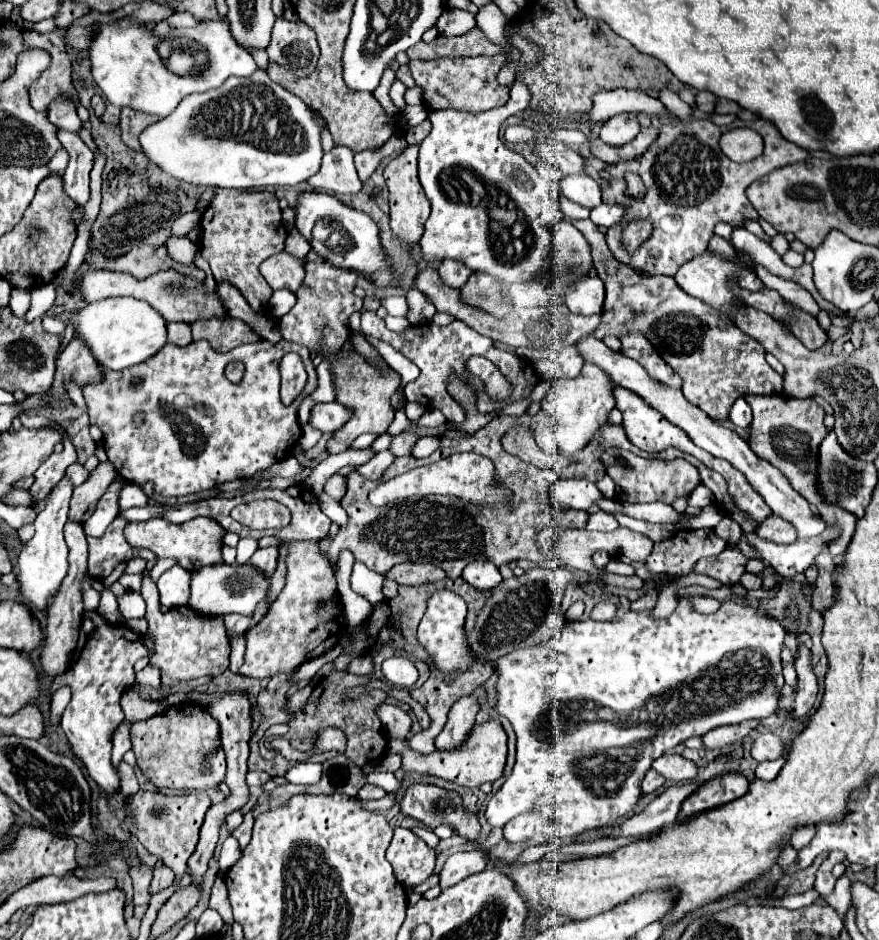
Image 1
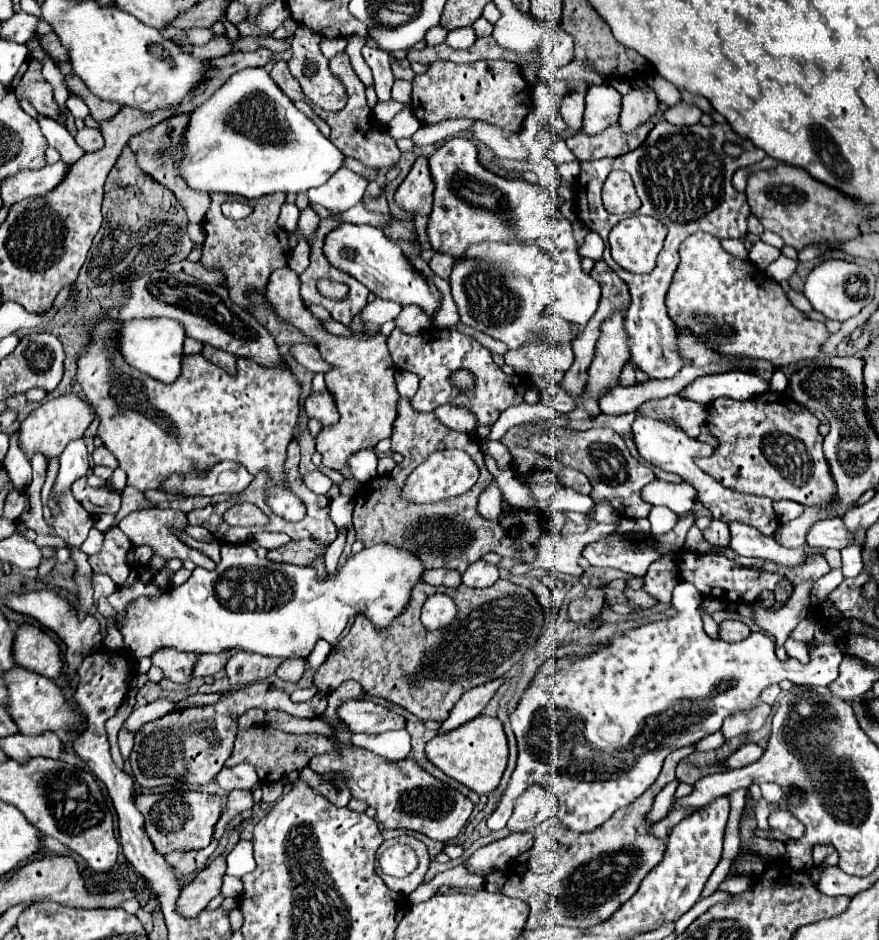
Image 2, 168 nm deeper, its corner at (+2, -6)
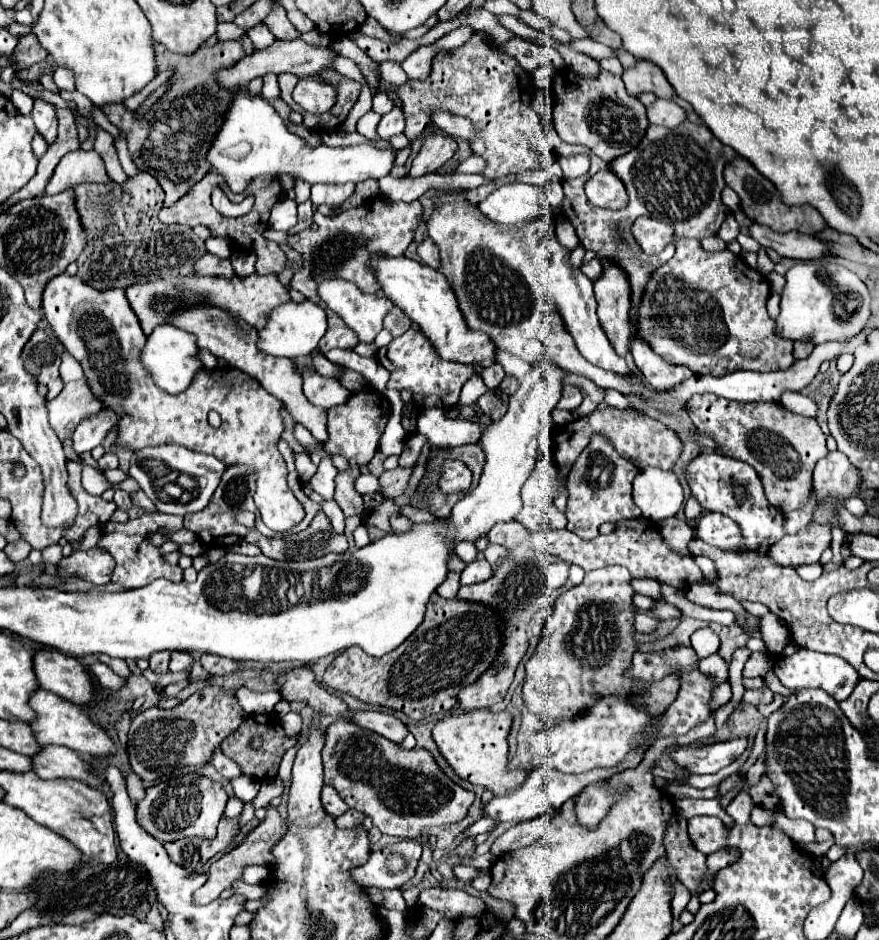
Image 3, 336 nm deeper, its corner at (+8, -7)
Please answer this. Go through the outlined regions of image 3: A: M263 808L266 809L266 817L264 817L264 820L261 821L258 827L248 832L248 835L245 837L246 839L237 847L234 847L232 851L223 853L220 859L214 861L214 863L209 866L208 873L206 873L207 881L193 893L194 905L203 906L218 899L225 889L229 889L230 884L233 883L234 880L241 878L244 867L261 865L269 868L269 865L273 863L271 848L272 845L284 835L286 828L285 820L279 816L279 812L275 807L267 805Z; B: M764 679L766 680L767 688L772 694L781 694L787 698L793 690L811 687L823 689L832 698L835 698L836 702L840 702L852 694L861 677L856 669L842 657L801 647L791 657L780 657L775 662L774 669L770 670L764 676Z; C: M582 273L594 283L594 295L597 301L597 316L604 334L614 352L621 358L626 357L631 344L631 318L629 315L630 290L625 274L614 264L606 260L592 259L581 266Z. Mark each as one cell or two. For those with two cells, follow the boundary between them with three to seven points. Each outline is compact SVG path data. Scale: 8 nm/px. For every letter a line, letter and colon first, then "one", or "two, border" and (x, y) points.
A: one
B: two, border (773, 670), (776, 679), (791, 691)
C: two, border (601, 260), (600, 262), (603, 266), (602, 275), (593, 282)

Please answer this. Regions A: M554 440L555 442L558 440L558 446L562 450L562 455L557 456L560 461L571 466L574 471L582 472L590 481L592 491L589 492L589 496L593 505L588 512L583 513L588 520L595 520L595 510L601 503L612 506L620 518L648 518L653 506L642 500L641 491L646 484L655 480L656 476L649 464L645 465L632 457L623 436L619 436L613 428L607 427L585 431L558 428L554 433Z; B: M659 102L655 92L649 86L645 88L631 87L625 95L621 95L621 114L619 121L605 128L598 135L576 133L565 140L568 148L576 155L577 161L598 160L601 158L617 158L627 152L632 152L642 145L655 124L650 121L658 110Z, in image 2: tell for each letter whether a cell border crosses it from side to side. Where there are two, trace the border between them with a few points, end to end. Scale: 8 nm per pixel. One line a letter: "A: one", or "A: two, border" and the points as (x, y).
A: one
B: two, border (649, 120), (640, 123), (631, 131), (624, 131), (619, 125), (619, 121)

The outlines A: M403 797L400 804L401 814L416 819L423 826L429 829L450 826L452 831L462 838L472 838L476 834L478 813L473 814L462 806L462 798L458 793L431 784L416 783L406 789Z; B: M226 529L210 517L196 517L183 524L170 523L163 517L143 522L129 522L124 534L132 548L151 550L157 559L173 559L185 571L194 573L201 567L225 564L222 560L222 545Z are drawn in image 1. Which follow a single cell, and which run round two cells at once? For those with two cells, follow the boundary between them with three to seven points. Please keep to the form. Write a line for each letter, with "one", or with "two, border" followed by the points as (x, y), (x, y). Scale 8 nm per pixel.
A: one
B: one

